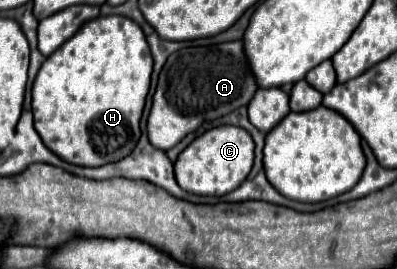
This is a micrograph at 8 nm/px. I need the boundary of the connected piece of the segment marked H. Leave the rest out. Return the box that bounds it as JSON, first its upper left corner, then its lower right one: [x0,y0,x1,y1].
[33,16,153,166]

